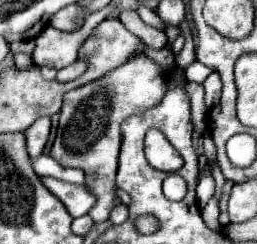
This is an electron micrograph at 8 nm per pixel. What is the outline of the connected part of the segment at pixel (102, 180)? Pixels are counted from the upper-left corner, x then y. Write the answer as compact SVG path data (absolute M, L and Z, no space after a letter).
M136 53L136 57L120 65L120 69L112 69L112 73L64 95L60 125L50 155L60 165L78 167L86 173L86 185L97 197L96 205L88 213L94 223L106 221L110 211L116 207L116 169L122 145L120 125L128 117L156 107L168 91L166 79L170 79L170 73L160 73L160 65L156 65L156 61L148 61L144 53Z

